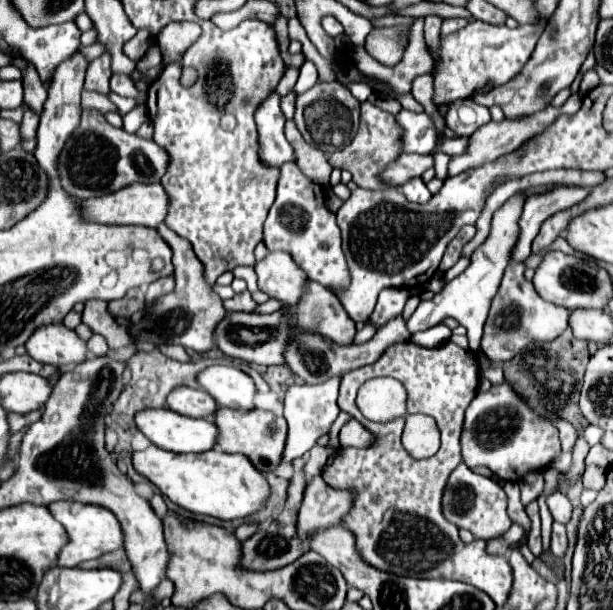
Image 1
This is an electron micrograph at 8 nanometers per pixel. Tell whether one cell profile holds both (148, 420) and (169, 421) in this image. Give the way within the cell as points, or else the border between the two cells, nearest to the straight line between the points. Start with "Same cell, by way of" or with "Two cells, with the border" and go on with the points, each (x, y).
Same cell, by way of (148, 419)

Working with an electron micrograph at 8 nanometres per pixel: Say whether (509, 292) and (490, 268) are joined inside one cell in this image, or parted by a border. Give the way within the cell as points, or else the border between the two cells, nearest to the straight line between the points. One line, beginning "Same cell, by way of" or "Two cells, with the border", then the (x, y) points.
Two cells, with the border (482, 336), (492, 300), (498, 293), (504, 270), (511, 263)

